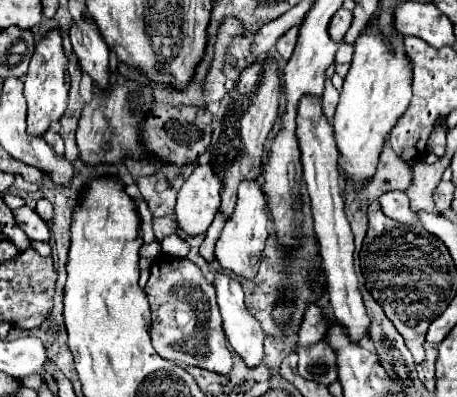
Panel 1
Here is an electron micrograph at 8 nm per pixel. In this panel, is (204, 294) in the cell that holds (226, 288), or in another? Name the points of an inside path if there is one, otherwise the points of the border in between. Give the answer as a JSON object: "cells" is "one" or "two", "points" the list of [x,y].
{"cells":"two","points":[[212,284],[216,290],[216,299],[221,311],[225,336],[233,354]]}

